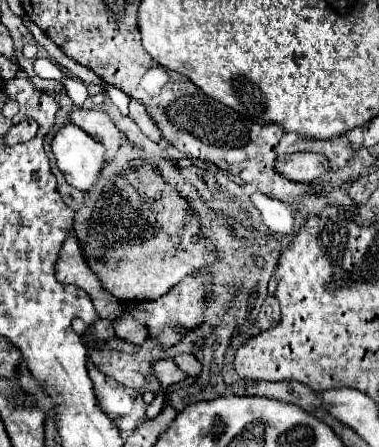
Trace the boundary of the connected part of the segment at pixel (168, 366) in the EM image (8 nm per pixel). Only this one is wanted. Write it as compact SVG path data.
M156 360L154 366L152 366L152 372L154 372L154 376L158 378L158 382L160 382L162 388L166 388L166 386L170 386L170 384L178 384L178 382L182 382L182 380L186 378L186 376L176 368L176 364L174 364L172 360Z

